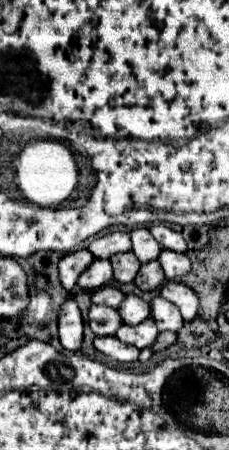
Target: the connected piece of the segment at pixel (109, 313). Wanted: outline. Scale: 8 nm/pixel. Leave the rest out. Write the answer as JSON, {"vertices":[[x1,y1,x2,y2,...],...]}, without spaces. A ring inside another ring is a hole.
{"vertices":[[91,306,89,308,89,326,97,336,115,336,121,328,121,316,109,306]]}

